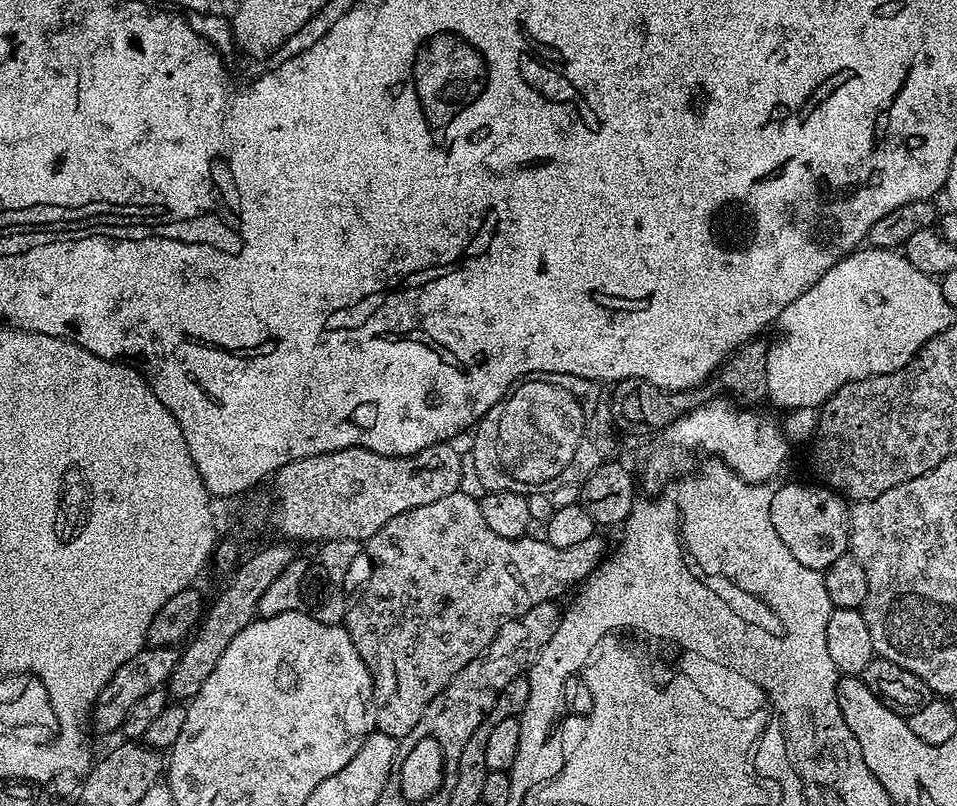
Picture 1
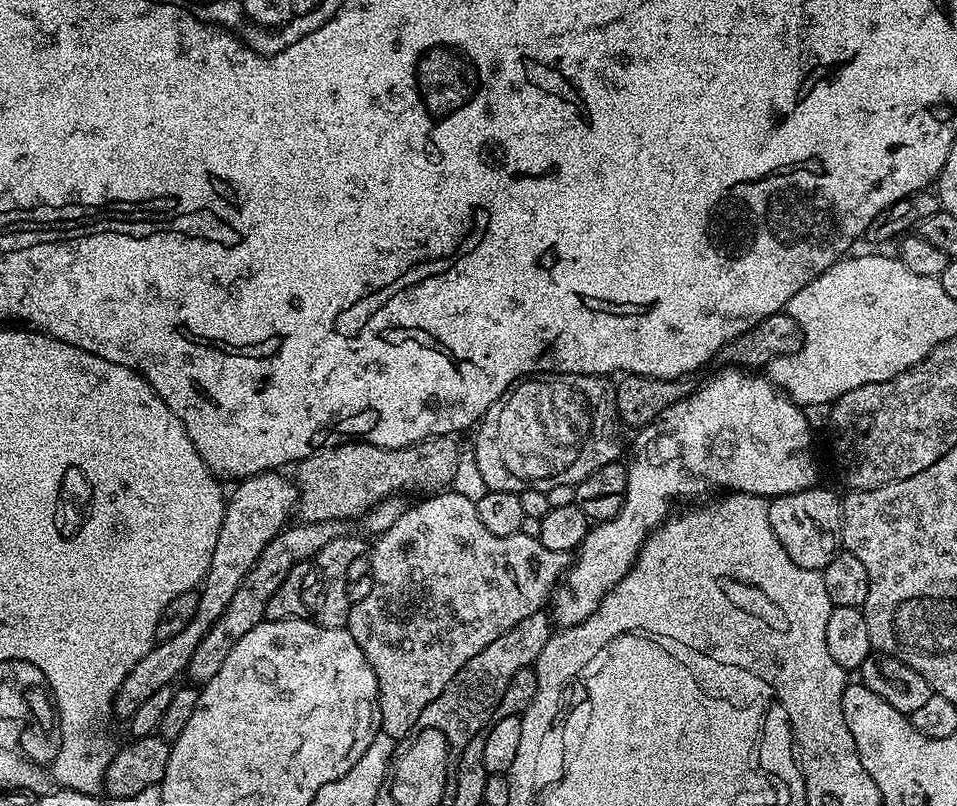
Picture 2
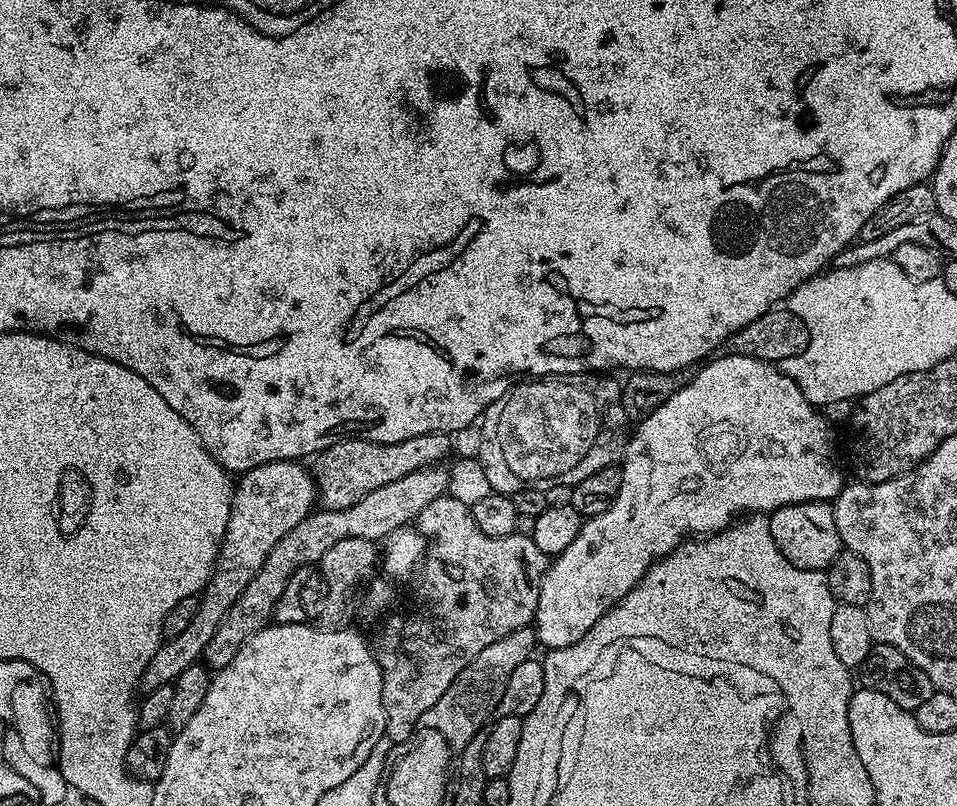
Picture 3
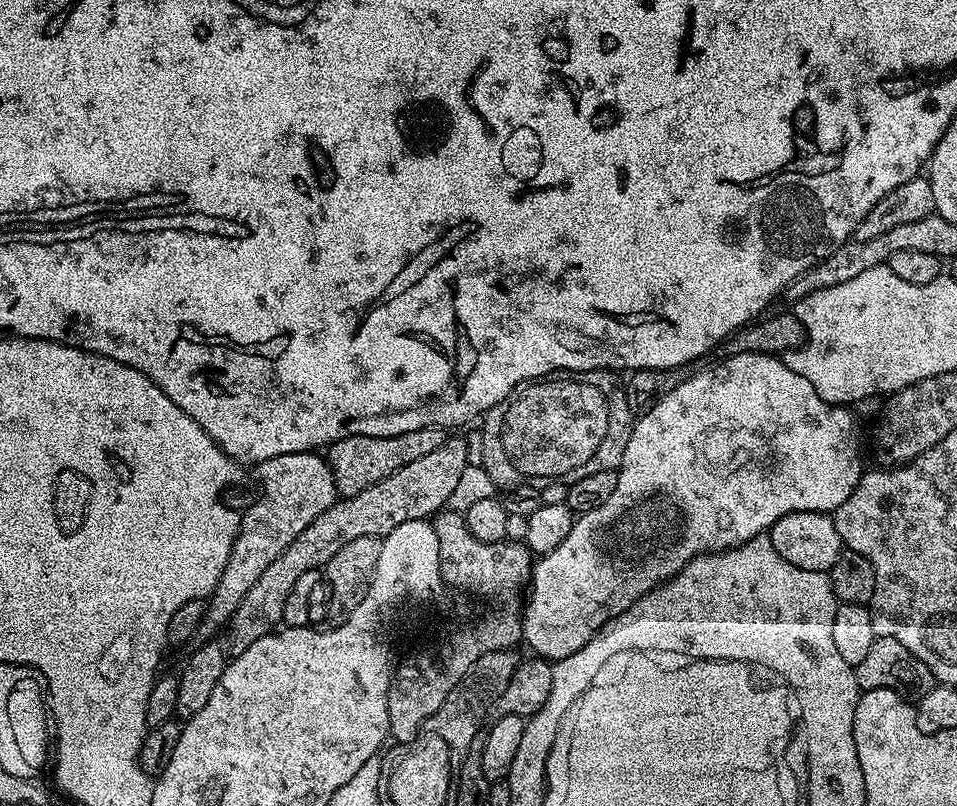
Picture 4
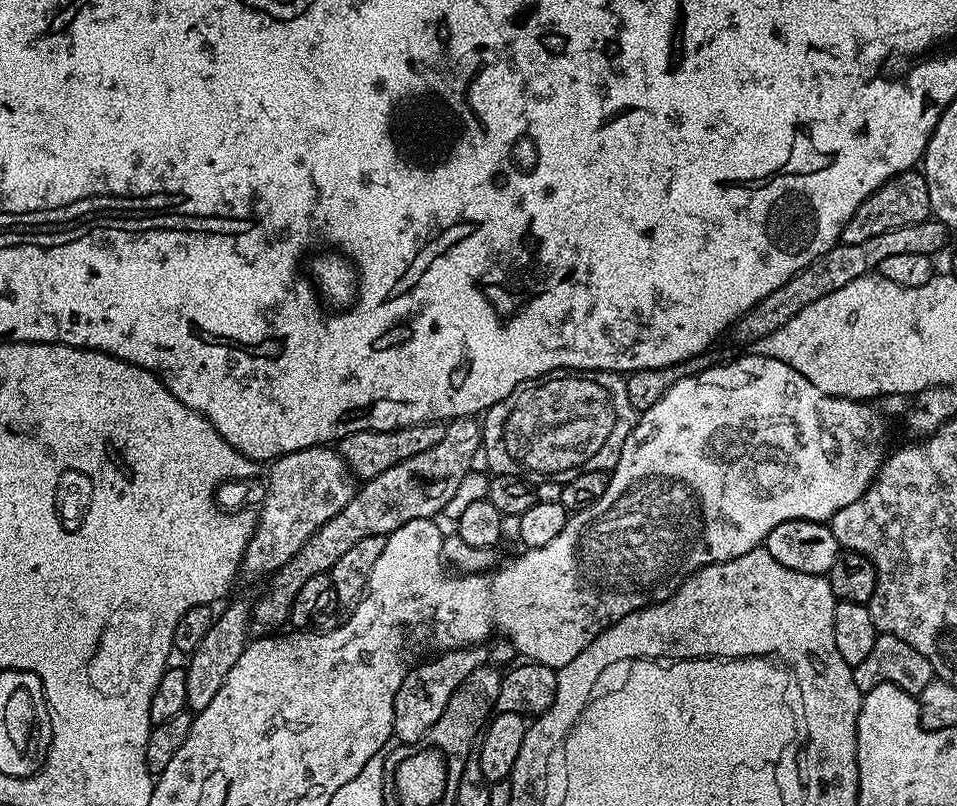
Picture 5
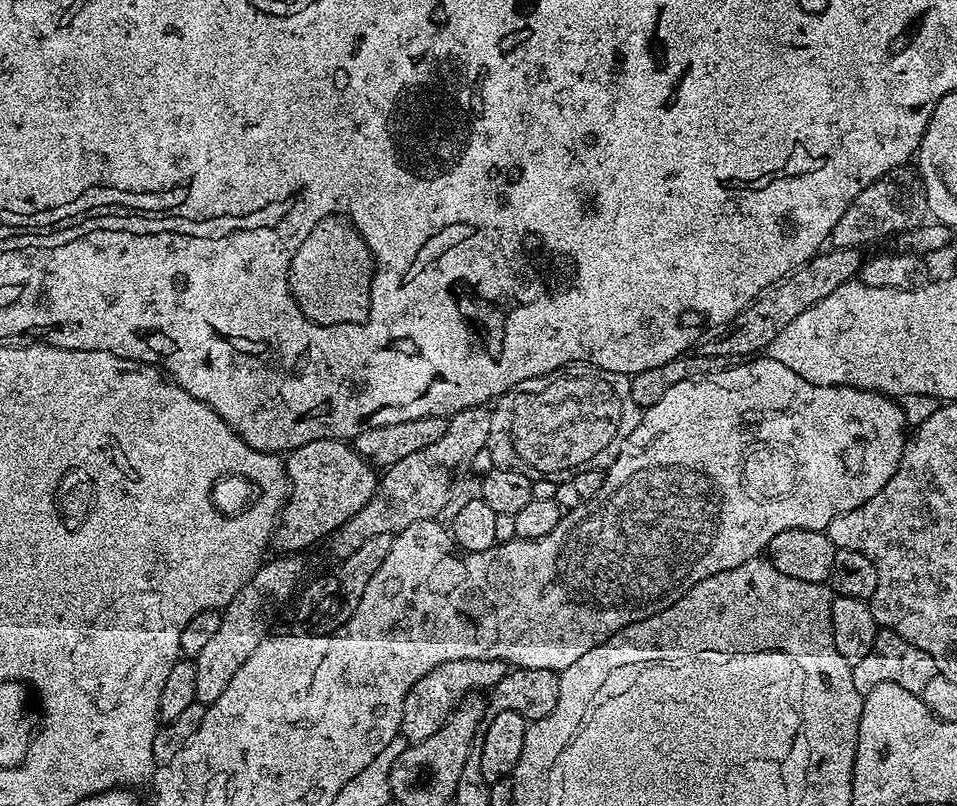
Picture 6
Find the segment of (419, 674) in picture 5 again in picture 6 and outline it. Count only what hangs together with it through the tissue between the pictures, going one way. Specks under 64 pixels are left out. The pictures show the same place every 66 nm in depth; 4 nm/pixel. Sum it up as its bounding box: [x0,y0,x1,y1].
[400,660,510,744]

